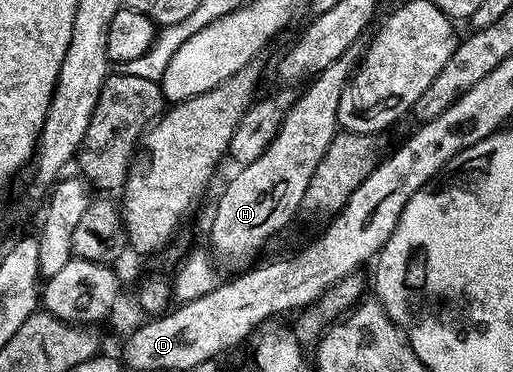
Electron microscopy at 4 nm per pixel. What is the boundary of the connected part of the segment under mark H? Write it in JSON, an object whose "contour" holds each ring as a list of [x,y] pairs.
{"contour":[[[359,46],[351,47],[346,49],[346,53],[342,53],[338,61],[334,61],[334,65],[326,65],[326,69],[322,69],[319,75],[307,84],[308,92],[305,95],[301,94],[286,113],[284,123],[270,141],[266,151],[262,153],[262,157],[258,157],[258,161],[250,161],[250,165],[240,167],[237,175],[225,185],[224,192],[221,193],[220,200],[212,211],[212,228],[208,231],[208,239],[213,247],[211,250],[221,264],[236,263],[239,259],[255,260],[257,258],[255,255],[295,217],[296,210],[299,212],[303,208],[306,185],[310,185],[310,177],[314,177],[318,161],[322,161],[330,141],[338,133],[338,101],[361,55]]]}

